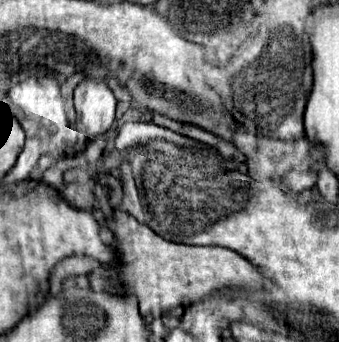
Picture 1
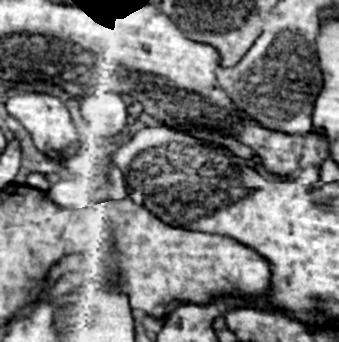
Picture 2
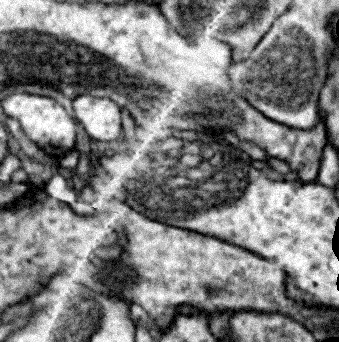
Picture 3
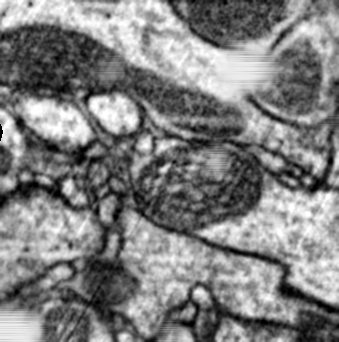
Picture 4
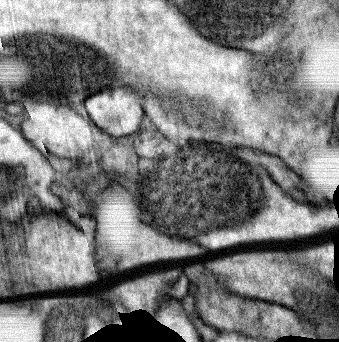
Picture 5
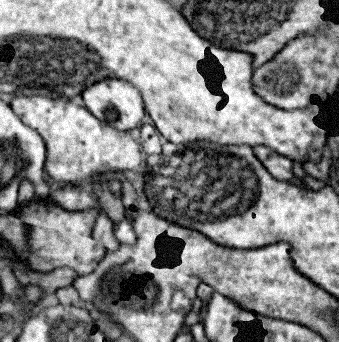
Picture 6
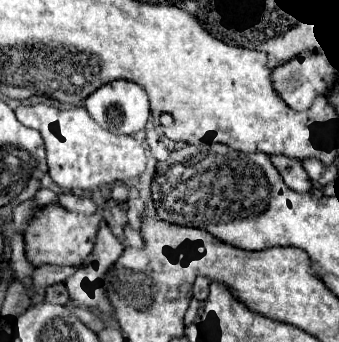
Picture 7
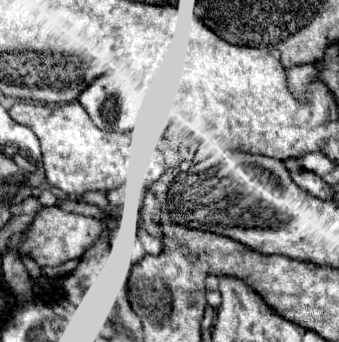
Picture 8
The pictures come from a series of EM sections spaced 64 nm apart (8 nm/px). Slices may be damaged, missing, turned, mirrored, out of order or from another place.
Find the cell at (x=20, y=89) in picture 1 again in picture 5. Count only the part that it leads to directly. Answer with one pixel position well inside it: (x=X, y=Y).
(x=57, y=128)

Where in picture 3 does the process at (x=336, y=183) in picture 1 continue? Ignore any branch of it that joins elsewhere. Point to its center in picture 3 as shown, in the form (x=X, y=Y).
(x=329, y=175)

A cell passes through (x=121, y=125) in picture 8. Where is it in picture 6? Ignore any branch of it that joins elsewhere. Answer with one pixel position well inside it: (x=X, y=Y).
(x=118, y=104)

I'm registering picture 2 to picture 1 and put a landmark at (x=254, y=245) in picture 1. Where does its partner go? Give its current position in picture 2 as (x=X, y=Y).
(x=254, y=232)

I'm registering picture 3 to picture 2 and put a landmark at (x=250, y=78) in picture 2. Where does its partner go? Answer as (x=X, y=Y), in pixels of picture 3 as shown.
(x=252, y=74)

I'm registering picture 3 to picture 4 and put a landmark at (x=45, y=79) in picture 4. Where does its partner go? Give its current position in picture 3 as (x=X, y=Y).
(x=32, y=82)

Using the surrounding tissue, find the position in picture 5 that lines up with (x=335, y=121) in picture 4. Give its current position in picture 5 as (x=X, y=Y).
(x=333, y=124)

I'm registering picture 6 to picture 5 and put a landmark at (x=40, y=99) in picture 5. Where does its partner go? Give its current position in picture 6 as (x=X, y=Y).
(x=36, y=90)

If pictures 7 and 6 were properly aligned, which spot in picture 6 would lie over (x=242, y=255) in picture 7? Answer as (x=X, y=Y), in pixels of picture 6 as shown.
(x=235, y=251)

